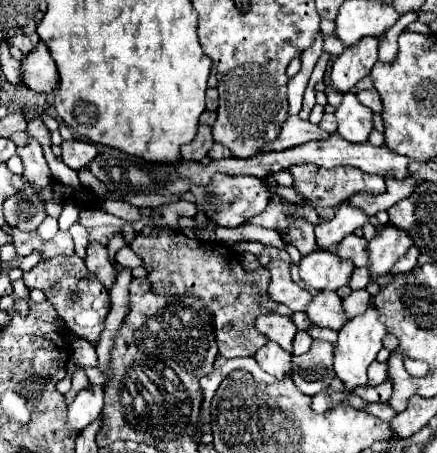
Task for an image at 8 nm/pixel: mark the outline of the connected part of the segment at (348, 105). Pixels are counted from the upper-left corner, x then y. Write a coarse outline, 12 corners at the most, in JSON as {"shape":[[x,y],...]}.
{"shape":[[344,93],[336,111],[338,133],[366,143],[374,131],[372,111]]}

